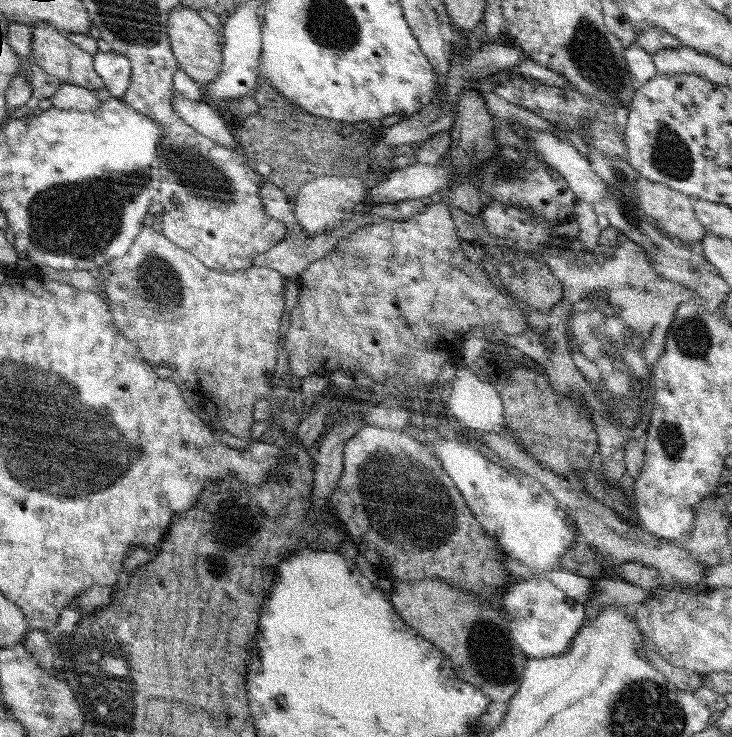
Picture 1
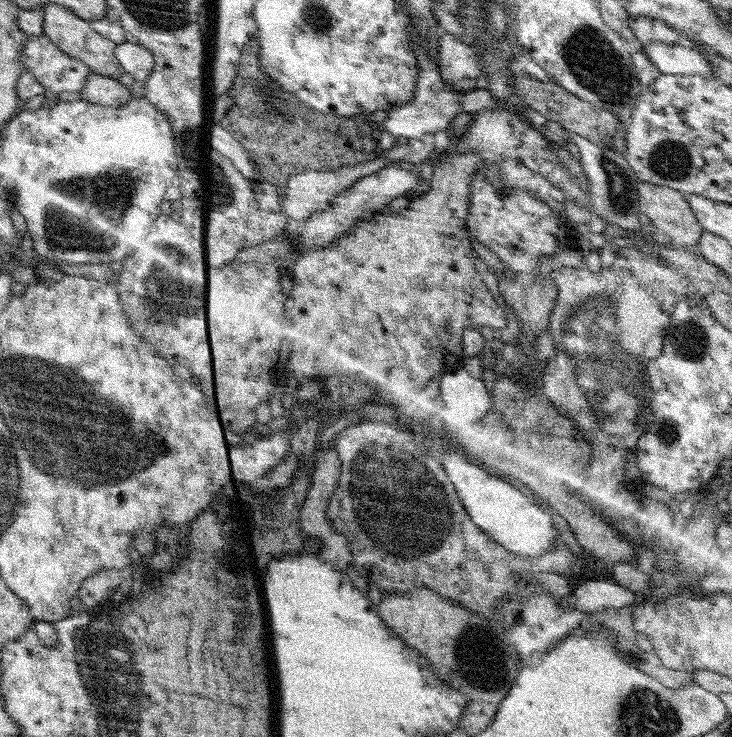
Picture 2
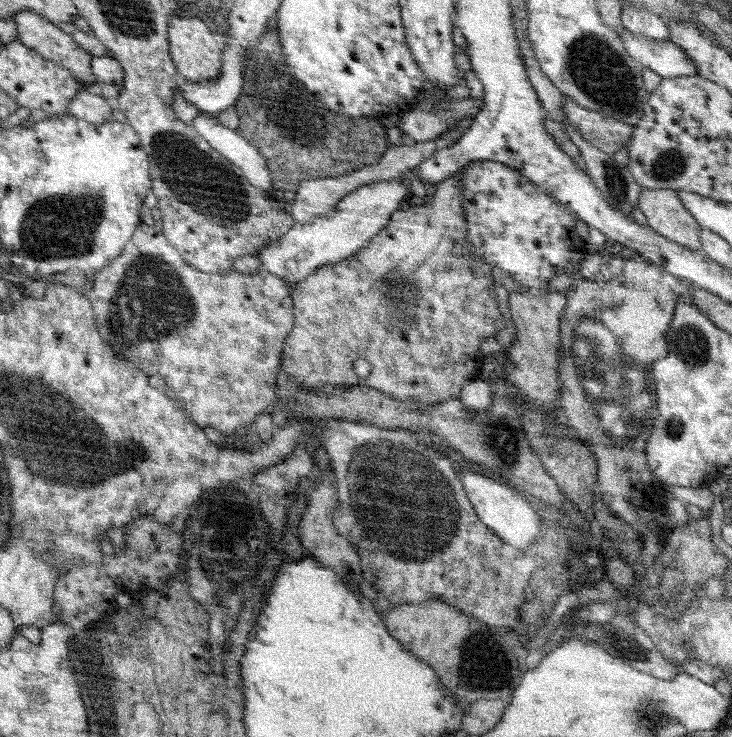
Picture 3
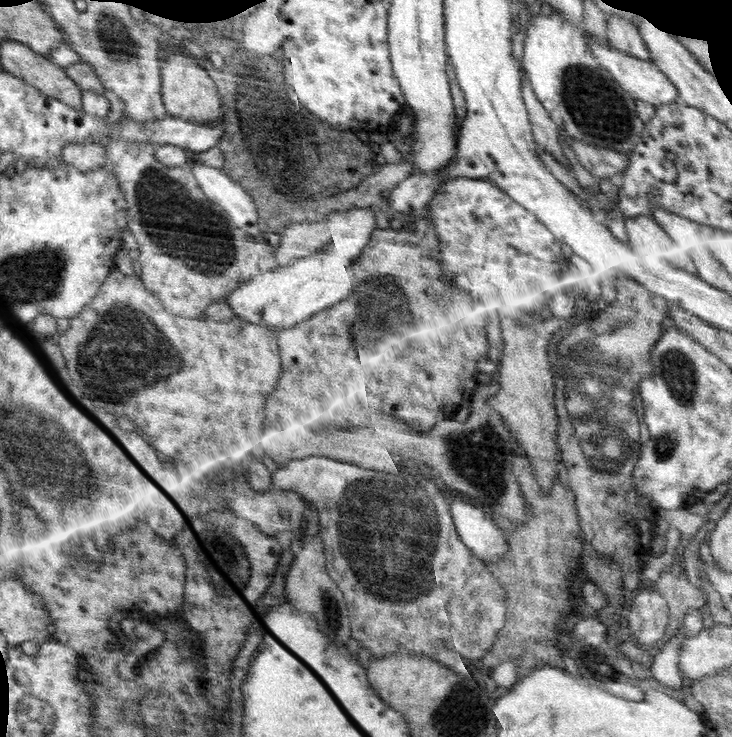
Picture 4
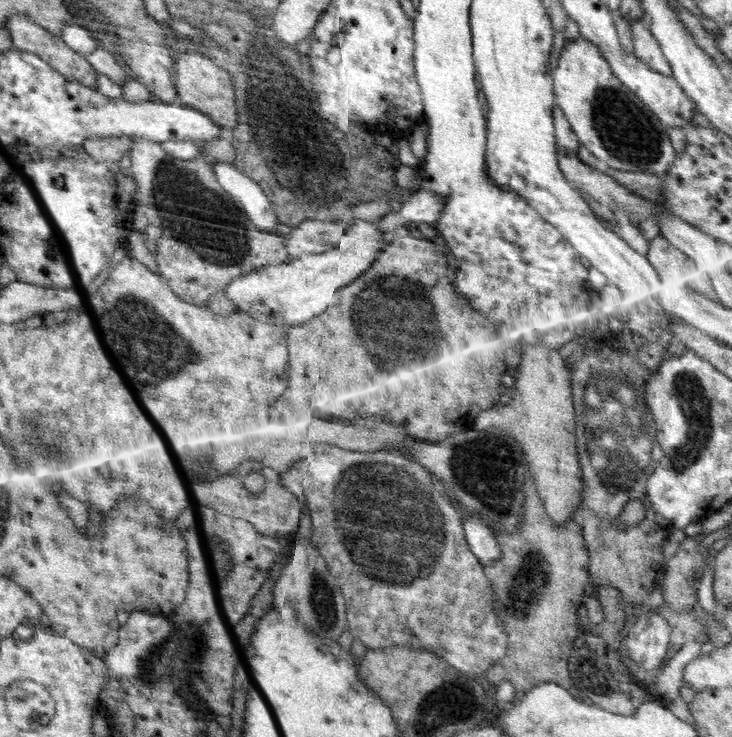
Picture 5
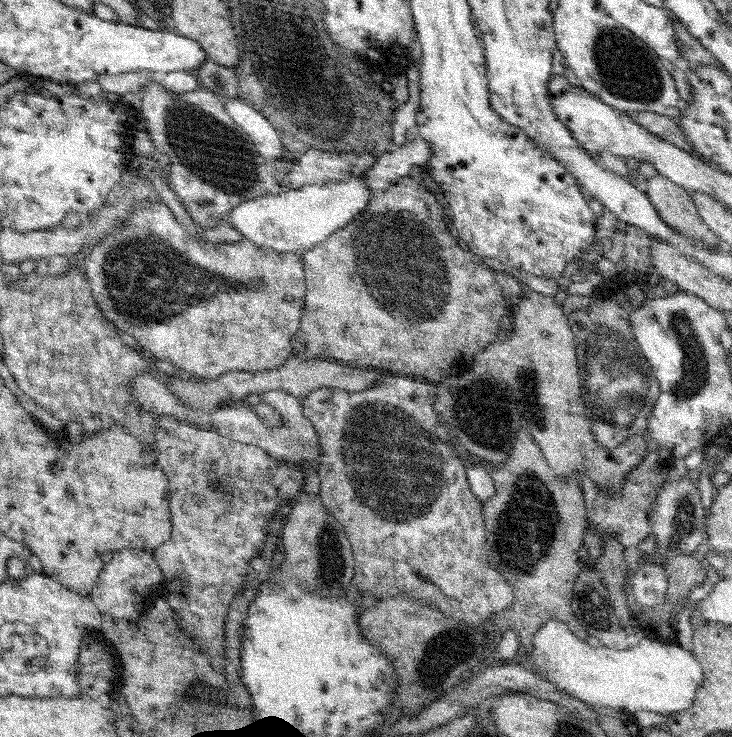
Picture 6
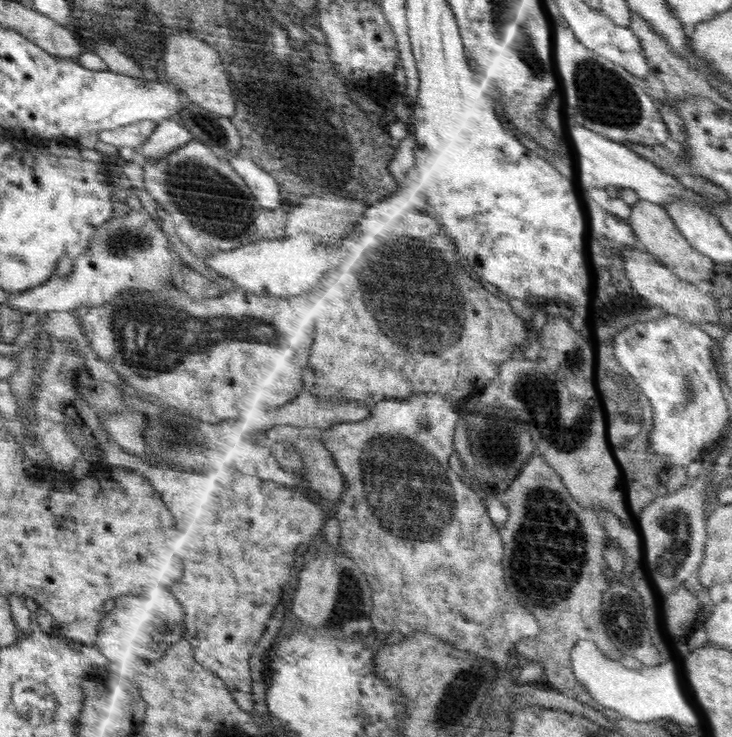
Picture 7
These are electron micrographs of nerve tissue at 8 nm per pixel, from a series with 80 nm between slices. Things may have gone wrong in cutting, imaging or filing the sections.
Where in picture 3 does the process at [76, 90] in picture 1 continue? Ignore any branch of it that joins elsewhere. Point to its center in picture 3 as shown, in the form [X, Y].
[94, 109]

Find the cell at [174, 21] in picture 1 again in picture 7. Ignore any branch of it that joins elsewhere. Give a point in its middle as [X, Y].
[193, 65]

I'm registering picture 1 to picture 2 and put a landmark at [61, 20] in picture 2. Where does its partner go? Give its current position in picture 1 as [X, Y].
[41, 32]

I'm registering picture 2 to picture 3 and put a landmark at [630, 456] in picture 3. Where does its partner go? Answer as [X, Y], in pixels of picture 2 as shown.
[623, 455]

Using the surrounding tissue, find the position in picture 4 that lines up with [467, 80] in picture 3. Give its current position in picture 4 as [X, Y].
[455, 100]

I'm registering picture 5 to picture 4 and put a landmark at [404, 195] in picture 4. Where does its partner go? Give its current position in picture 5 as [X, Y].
[427, 202]

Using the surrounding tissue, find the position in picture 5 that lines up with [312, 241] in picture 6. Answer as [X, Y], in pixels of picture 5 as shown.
[302, 317]

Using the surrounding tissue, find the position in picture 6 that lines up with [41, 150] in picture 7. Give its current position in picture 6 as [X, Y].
[49, 97]

